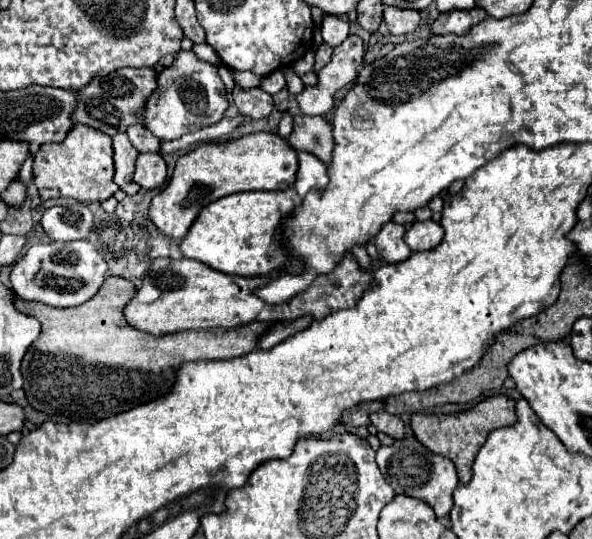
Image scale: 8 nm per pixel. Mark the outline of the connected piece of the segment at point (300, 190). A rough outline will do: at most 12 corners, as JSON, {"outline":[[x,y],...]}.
{"outline":[[299,152],[295,182],[303,198],[309,190],[325,190],[327,166],[307,152]]}

